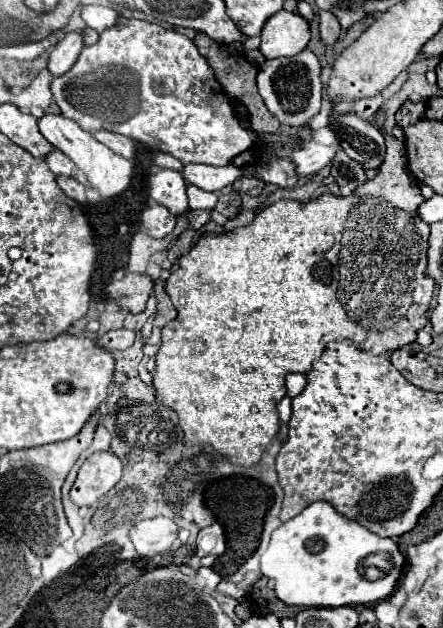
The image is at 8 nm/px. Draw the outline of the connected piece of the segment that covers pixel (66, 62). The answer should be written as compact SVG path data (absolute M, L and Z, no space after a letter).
M83 28L67 32L65 38L61 42L57 42L57 46L51 50L49 72L53 76L65 74L77 62L81 48L83 48Z

